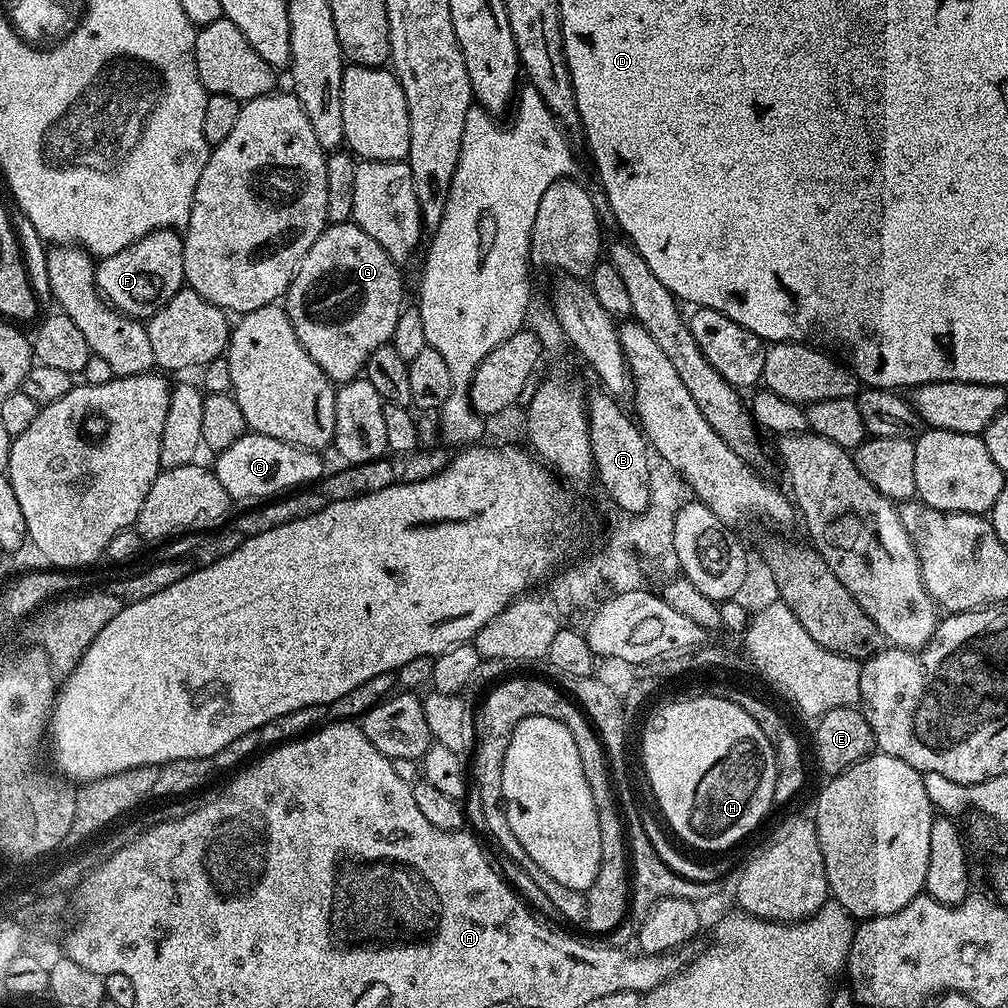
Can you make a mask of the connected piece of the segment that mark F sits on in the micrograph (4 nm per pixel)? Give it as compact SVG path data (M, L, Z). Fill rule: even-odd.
M171 228L154 230L126 246L126 250L105 256L96 264L96 289L125 316L147 318L154 315L185 284L184 238Z

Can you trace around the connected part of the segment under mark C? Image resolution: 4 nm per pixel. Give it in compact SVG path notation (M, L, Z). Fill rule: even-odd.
M249 431L242 438L238 438L234 446L218 453L214 471L218 482L222 482L226 494L232 497L233 501L264 502L289 490L315 485L326 472L324 460L320 456L323 455L319 451L300 448L296 444L287 444L278 438Z

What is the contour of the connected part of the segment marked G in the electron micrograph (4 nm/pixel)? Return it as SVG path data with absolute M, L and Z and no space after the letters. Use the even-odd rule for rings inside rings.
M354 222L329 224L302 258L282 297L282 307L294 326L294 334L298 334L298 342L302 342L306 354L318 362L333 385L339 386L348 380L357 379L364 371L368 355L391 341L394 326L398 326L398 318L405 303L400 272L401 269L392 261L390 254L386 254L386 250L382 250L382 246L378 246L378 242L374 242L374 238L370 238L370 234L366 234L366 230Z

